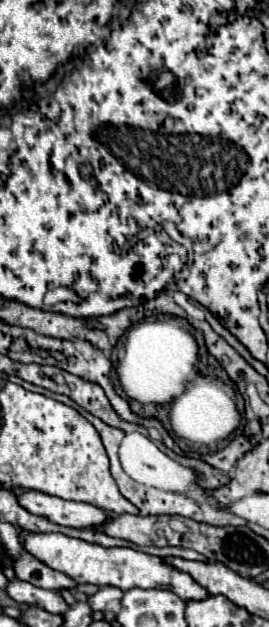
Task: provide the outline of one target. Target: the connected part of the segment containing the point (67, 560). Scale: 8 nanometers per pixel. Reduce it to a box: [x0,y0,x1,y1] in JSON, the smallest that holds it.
[21,530,209,602]

